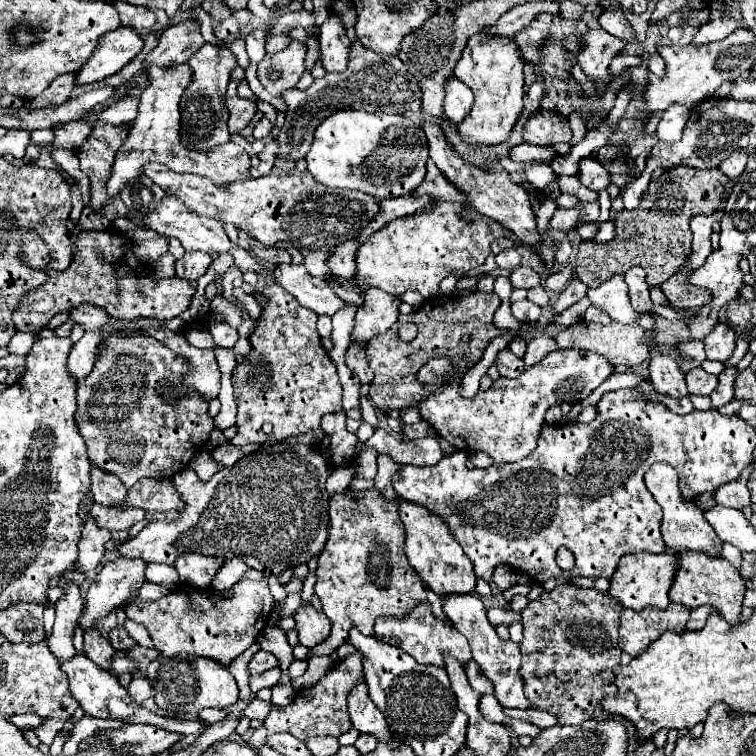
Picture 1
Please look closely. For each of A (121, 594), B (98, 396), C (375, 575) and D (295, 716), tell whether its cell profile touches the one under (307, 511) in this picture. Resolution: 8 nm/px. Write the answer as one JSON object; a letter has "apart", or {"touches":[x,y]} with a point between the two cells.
{"A":{"touches":[134,557]},"B":{"touches":[178,471]},"C":{"touches":[328,527]},"D":"apart"}

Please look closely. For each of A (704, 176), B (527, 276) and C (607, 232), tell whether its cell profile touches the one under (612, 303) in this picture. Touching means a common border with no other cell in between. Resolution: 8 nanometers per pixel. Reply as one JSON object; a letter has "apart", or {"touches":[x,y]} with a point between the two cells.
{"A":{"touches":[606,280]},"B":"apart","C":"apart"}

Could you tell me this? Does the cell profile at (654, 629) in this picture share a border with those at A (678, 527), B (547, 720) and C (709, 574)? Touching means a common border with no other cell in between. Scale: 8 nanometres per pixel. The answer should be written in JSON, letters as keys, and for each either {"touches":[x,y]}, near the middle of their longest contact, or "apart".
{"A":"apart","B":"apart","C":{"touches":[681,604]}}

